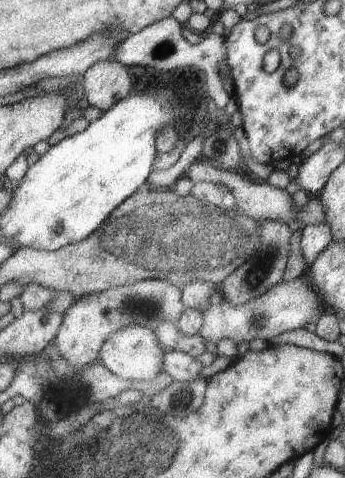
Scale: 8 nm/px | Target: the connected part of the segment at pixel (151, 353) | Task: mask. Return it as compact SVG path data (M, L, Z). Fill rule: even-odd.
M127 326L109 335L100 349L98 360L122 380L128 382L150 380L154 382L154 378L162 370L165 351L166 349L157 340L153 330L143 326Z

